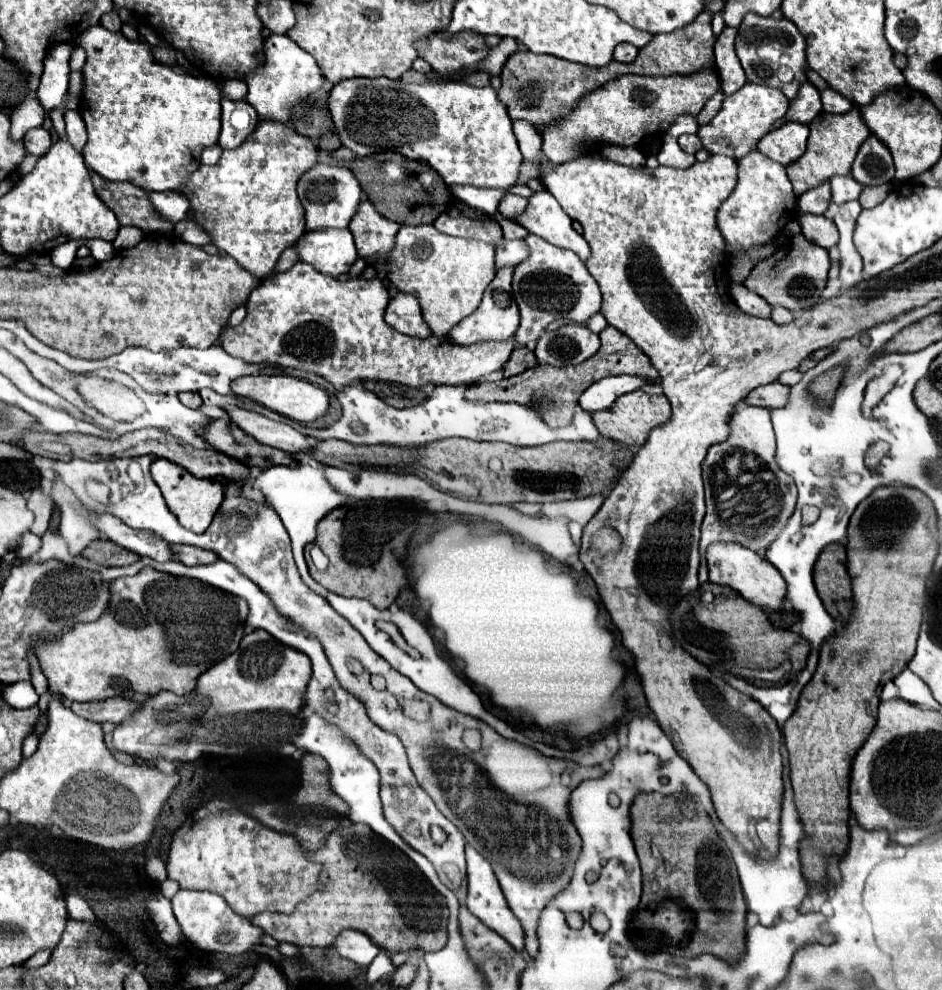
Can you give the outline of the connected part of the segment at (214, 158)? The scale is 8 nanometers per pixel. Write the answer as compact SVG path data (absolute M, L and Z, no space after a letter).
M215 144L215 146L209 146L205 148L205 152L201 154L201 164L217 164L219 162L219 156L221 156L221 148Z

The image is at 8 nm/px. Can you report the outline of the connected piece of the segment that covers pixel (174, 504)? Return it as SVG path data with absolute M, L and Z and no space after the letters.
M157 458L151 464L151 476L155 480L155 484L161 488L163 498L169 506L169 510L177 516L177 520L181 522L181 526L201 534L207 530L207 526L211 524L221 500L223 500L223 492L225 492L225 478L209 478L209 480L199 480L193 474L185 472L185 468L165 460L165 458Z

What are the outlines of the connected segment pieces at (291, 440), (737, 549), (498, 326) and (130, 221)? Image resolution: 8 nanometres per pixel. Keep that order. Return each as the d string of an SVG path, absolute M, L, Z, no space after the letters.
M229 406L227 412L229 412L231 420L239 428L243 428L247 434L251 434L255 440L259 440L261 444L285 450L289 454L301 454L301 452L309 454L317 444L315 438L305 436L305 434L301 434L299 430L295 430L287 424L269 420L269 418L257 414L257 412L241 410L237 406Z
M717 542L711 544L707 550L707 564L709 564L709 582L731 586L737 590L745 600L751 604L763 608L763 610L783 610L785 608L785 592L787 584L783 576L773 568L765 558L761 558L757 552L731 542Z
M503 266L497 270L493 282L487 286L483 300L479 304L479 308L463 318L455 328L451 328L449 338L455 344L475 344L475 342L487 342L487 340L507 340L515 334L515 330L519 328L519 308L511 298L511 278L513 278L513 268L511 266Z
M87 168L95 194L115 212L121 226L137 226L143 232L173 232L173 224L159 216L149 200L149 192L131 182L109 182Z

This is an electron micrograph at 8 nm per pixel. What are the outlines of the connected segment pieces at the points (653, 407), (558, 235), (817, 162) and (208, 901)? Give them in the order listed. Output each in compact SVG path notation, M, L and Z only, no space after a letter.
M635 390L631 394L623 394L621 398L617 398L617 402L609 410L595 412L593 422L601 432L601 436L605 438L611 438L627 446L643 446L649 438L649 432L655 426L669 422L669 416L671 416L671 404L663 394L657 396L657 394L645 394L643 390Z
M547 190L533 192L525 212L516 217L515 222L529 230L531 234L541 236L553 246L573 250L583 262L591 256L591 248L581 234L573 230L571 218L563 212L559 202L547 194Z
M853 106L845 114L825 114L825 112L821 112L809 122L809 130L811 130L811 134L809 134L805 154L799 160L785 166L787 176L789 176L797 196L815 188L815 186L819 186L819 184L823 184L823 182L827 182L835 174L849 174L859 146L871 134L867 124L861 118L861 112L859 112L857 106Z
M179 890L173 896L173 912L183 930L183 934L205 952L223 952L229 956L237 956L249 952L251 946L261 944L263 930L251 924L251 918L243 918L229 908L229 904L213 894L213 892L195 892L195 890Z

